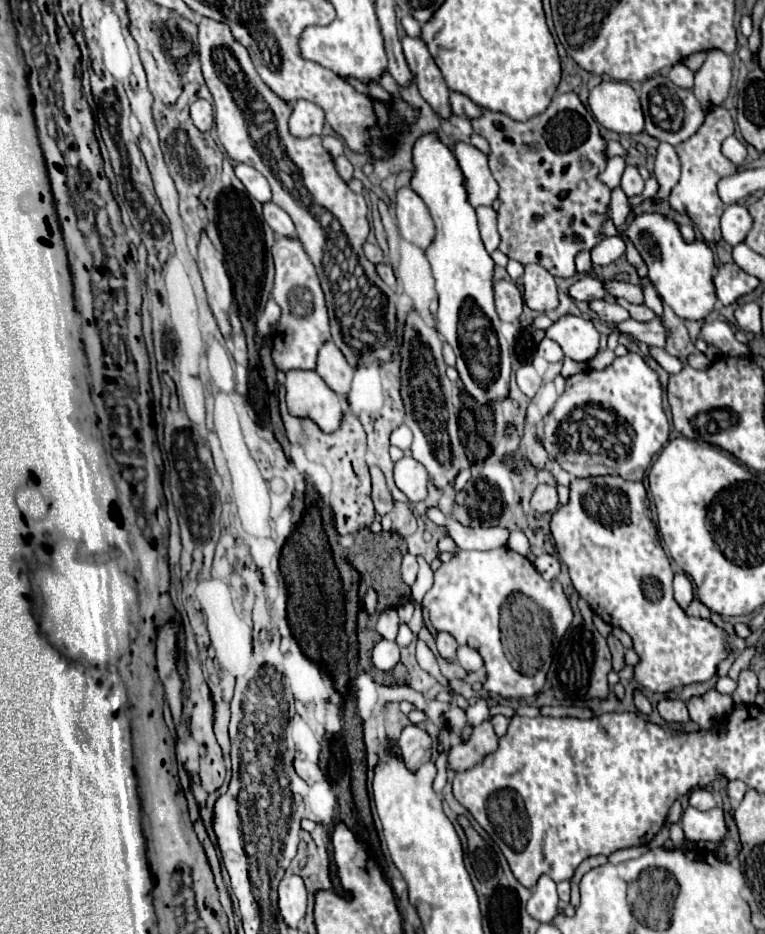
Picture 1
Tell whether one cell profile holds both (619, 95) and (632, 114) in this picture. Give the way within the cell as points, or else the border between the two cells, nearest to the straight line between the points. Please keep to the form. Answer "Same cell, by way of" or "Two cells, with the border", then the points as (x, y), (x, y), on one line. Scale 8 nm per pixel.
Same cell, by way of (625, 106)

